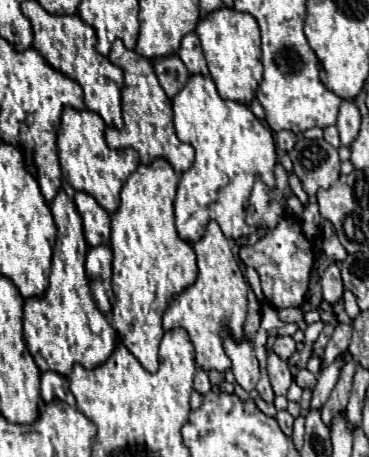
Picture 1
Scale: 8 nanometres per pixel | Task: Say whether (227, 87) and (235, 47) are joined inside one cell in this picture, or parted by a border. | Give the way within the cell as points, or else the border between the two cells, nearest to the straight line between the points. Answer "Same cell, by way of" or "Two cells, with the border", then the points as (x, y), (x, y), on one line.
Same cell, by way of (229, 65)

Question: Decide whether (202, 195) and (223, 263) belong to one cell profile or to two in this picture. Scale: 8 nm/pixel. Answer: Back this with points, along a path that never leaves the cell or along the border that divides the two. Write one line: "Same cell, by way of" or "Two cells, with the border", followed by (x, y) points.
Two cells, with the border (192, 243), (204, 235), (206, 224), (210, 220), (215, 220), (220, 225), (224, 236), (232, 242)

